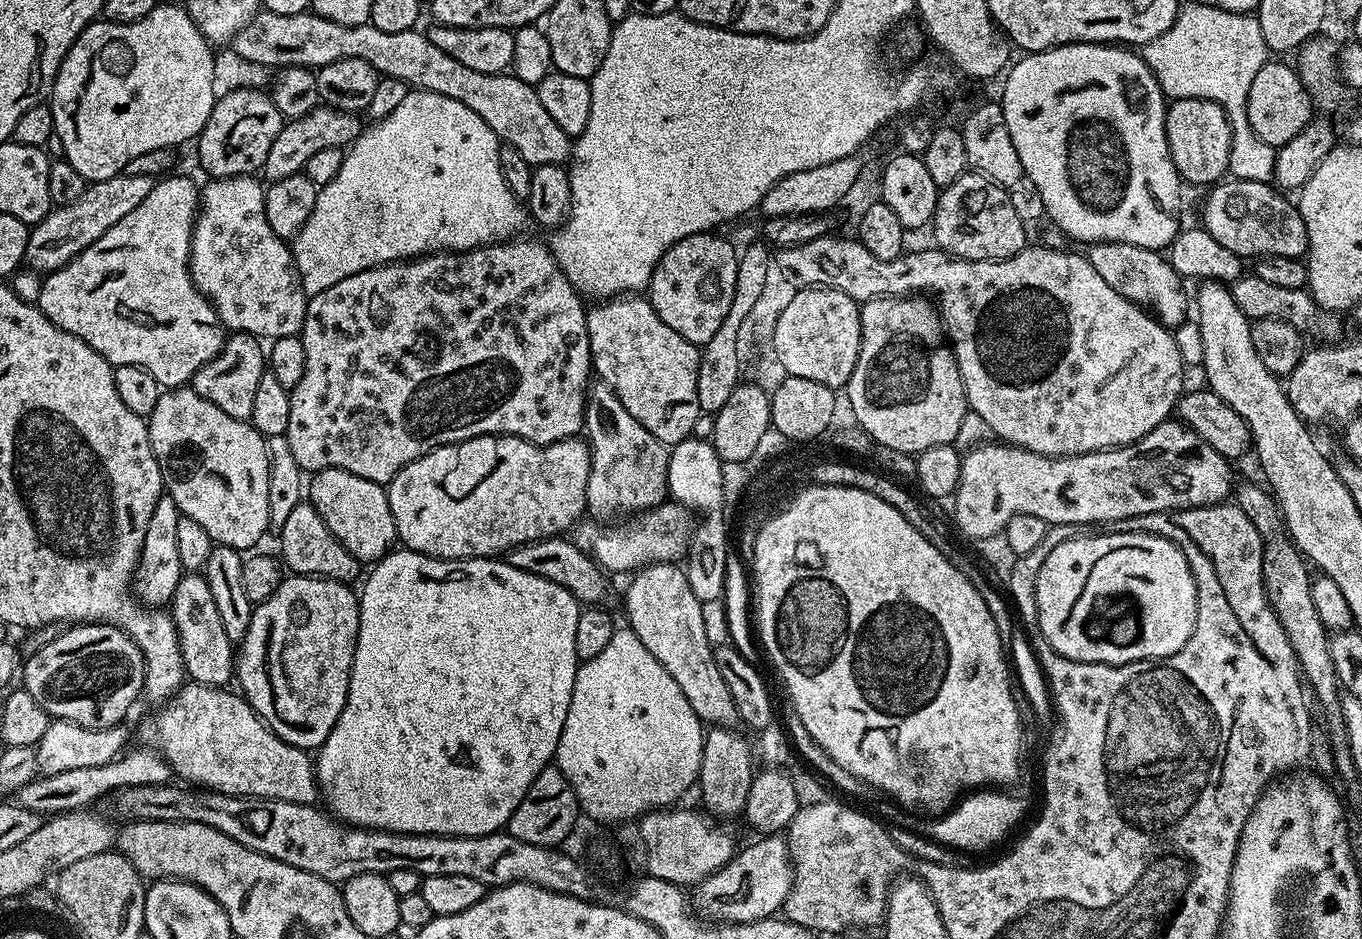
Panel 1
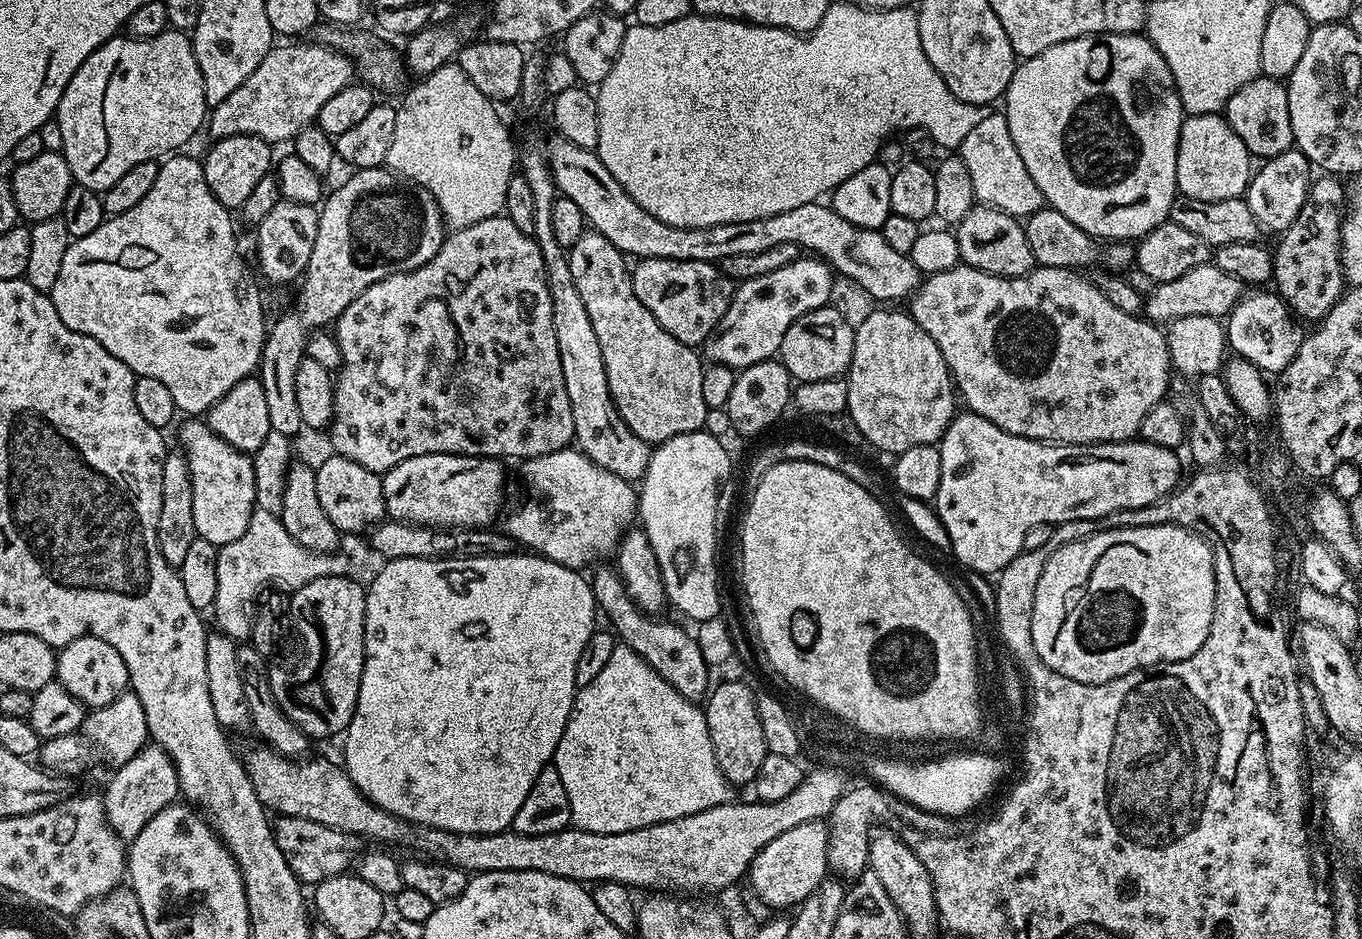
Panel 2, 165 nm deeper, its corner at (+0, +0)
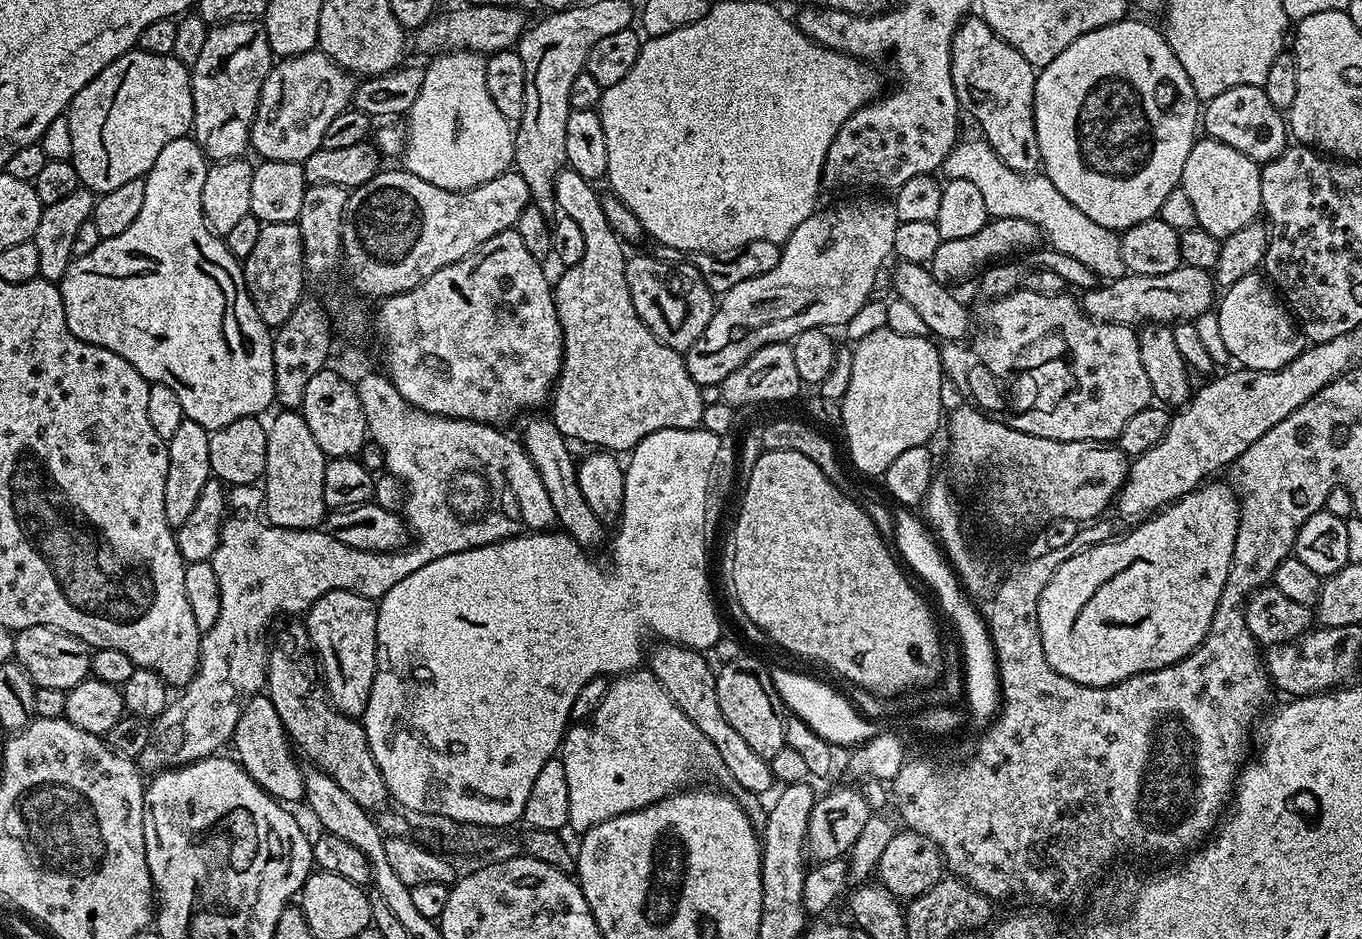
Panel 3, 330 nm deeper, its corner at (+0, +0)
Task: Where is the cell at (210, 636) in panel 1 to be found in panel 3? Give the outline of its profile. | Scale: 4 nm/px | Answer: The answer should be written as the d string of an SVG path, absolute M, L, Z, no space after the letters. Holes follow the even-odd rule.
M257 694L244 705L242 714L238 718L238 726L234 726L234 734L230 741L231 747L236 747L235 759L254 778L260 789L273 796L277 802L284 800L288 804L303 801L304 773L296 765L292 757L293 745L288 739L288 733L282 726L282 718L278 718L278 705L270 702L267 694Z

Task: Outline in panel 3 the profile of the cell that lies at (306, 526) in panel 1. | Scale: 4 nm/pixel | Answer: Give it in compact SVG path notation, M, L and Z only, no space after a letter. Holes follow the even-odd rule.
M280 410L277 413L272 424L267 425L266 466L262 477L263 515L275 528L319 529L326 520L322 490L326 463L324 451L318 442L314 442L314 434L310 434L310 426L306 426L299 411Z

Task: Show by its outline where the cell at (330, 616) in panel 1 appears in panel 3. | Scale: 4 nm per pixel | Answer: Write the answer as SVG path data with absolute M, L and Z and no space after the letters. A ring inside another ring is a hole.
M334 590L315 600L306 613L306 635L318 653L329 701L353 718L363 717L376 677L376 610L377 605L364 596Z

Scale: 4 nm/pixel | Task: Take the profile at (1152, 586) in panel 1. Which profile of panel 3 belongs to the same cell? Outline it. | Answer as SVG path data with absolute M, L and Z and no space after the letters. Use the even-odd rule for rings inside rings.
M1216 482L1205 483L1195 492L1187 492L1176 503L1168 505L1151 518L1137 523L1140 525L1129 536L1121 535L1119 538L1107 540L1104 544L1088 548L1084 552L1074 554L1066 562L1062 562L1062 566L1058 566L1054 578L1050 578L1046 590L1042 590L1042 598L1038 602L1038 626L1042 634L1042 650L1050 666L1054 666L1058 674L1079 684L1104 688L1108 684L1116 684L1119 680L1125 680L1143 672L1153 672L1159 668L1177 664L1178 661L1186 659L1194 649L1199 648L1203 640L1208 637L1208 632L1212 629L1214 610L1218 606L1218 598L1222 598L1222 586L1226 586L1226 574L1230 574L1234 538L1238 534L1240 521L1240 501L1236 499L1235 492L1227 483L1212 483Z

